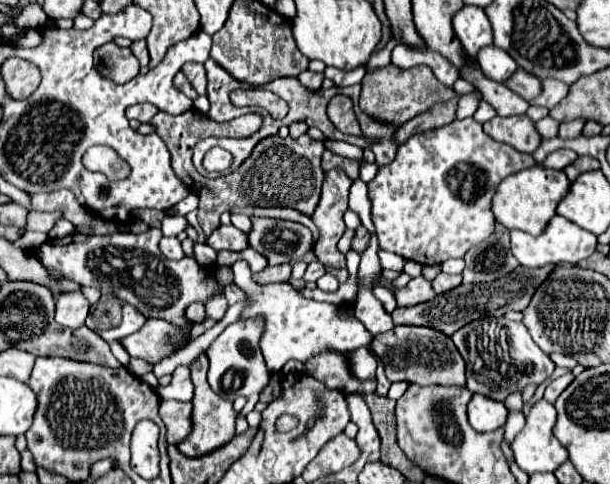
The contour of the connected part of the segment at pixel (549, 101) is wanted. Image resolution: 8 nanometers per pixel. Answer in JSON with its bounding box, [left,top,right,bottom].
[530,79,568,107]

